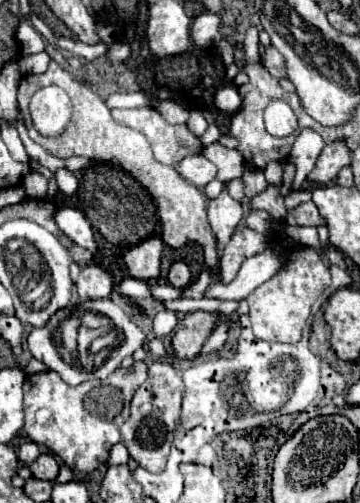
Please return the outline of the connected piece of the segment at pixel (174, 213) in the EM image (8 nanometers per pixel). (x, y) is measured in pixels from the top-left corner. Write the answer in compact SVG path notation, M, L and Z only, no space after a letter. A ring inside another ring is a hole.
M54 60L50 62L50 68L44 74L28 74L20 80L18 86L18 108L22 114L22 120L28 128L28 134L34 142L38 142L48 154L58 156L58 158L70 158L70 156L88 156L94 160L116 160L120 162L120 166L132 174L154 198L156 206L158 206L158 216L160 216L160 224L162 224L162 240L172 249L179 249L186 245L186 242L198 242L204 248L204 256L206 256L206 264L210 268L216 268L218 264L218 254L216 254L216 236L210 230L208 224L208 216L206 216L206 204L208 200L202 194L202 188L196 188L192 184L188 184L186 180L182 180L176 172L174 166L164 166L160 162L154 160L152 156L152 148L148 144L148 140L128 128L122 126L118 122L114 122L114 118L110 116L110 110L106 106L106 102L92 92L88 86L80 84L78 80L74 80L66 70L62 70ZM48 84L58 84L62 86L72 104L74 104L74 114L72 114L72 122L68 126L68 130L60 136L60 138L40 138L40 134L36 134L36 130L32 130L32 120L28 118L28 102L32 98L32 94Z

